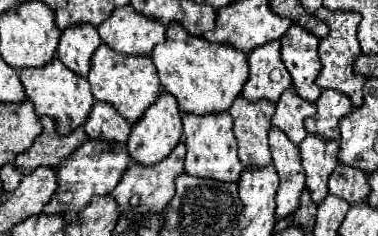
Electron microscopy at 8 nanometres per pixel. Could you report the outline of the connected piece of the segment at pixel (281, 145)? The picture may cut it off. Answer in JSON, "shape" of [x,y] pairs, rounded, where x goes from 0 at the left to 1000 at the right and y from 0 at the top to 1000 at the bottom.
{"shape":[[[717,538],[712,614],[722,657],[722,699],[743,758],[733,809],[733,928],[749,928],[786,886],[796,809],[807,792],[807,733],[796,708],[791,614],[765,606],[765,581],[743,547]]]}

